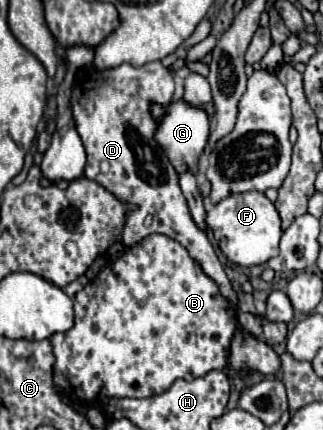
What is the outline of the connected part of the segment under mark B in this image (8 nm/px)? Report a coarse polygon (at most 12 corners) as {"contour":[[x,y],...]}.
{"contour":[[129,247],[51,337],[73,401],[223,369],[237,329],[189,251]]}

